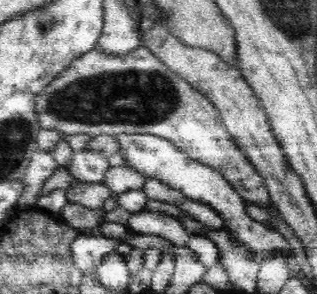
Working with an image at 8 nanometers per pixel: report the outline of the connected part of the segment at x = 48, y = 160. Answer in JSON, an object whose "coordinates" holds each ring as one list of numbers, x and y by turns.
{"coordinates":[[36,150,34,152,26,174,22,181,24,182,24,192,16,201,17,209,35,208,40,190,44,182,59,167,51,151]]}

